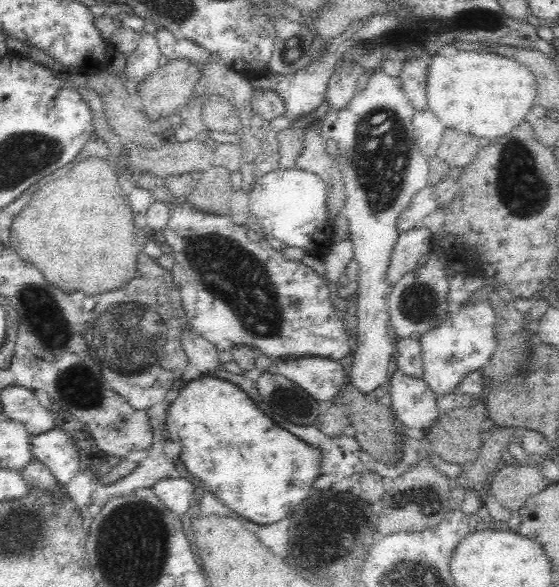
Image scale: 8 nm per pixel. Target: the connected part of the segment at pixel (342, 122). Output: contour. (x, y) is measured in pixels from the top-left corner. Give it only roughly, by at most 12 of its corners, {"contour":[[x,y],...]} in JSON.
{"contour":[[368,72],[325,108],[358,264],[347,380],[370,394],[394,353],[397,220],[429,184],[404,82]]}

